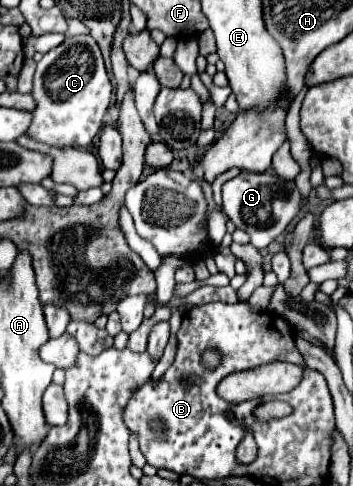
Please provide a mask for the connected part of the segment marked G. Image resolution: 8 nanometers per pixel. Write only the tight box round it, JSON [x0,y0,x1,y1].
[222,171,302,249]

